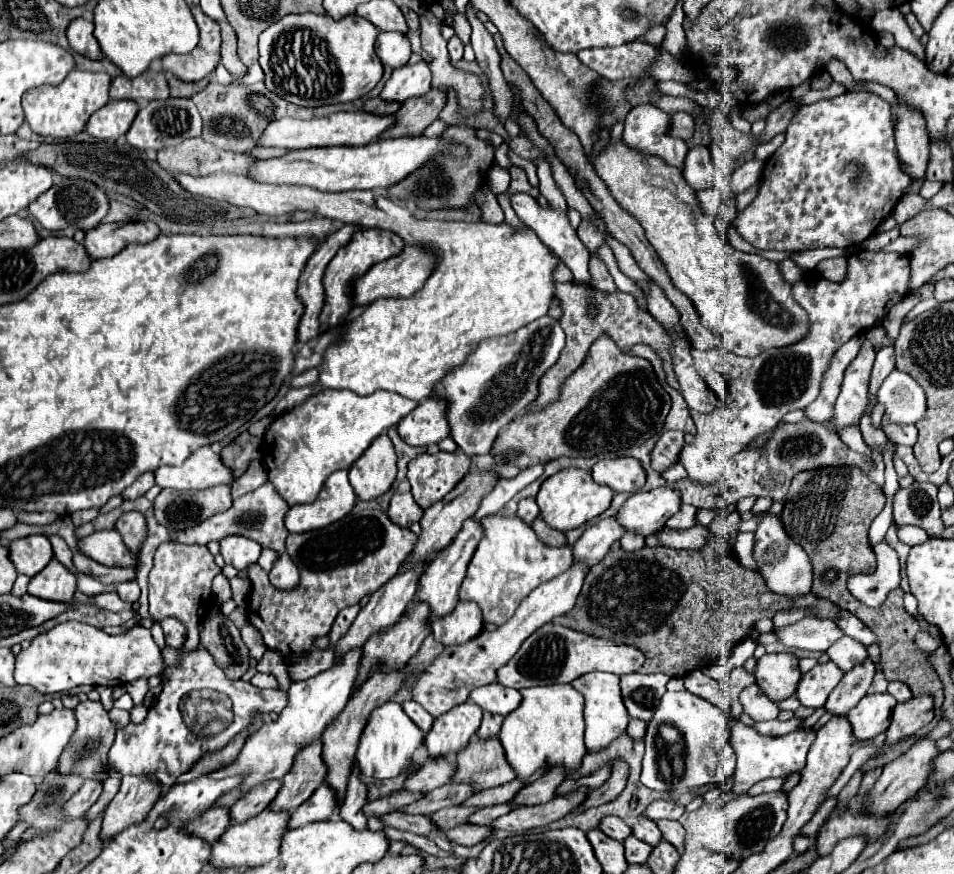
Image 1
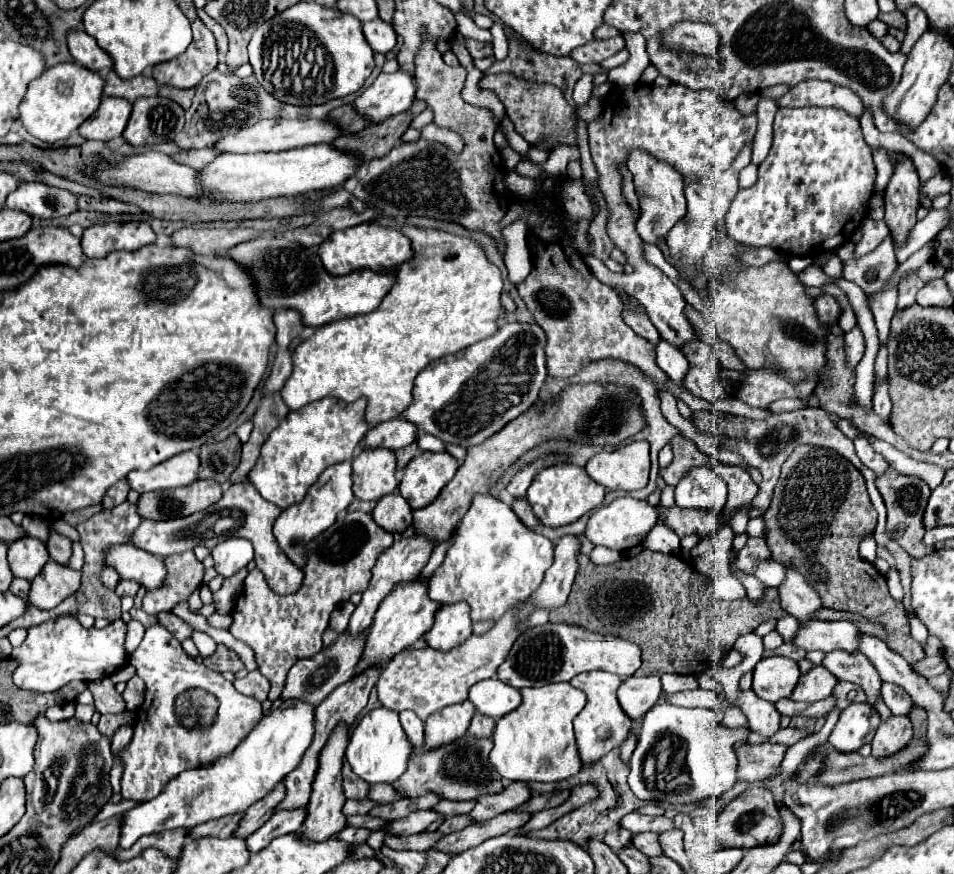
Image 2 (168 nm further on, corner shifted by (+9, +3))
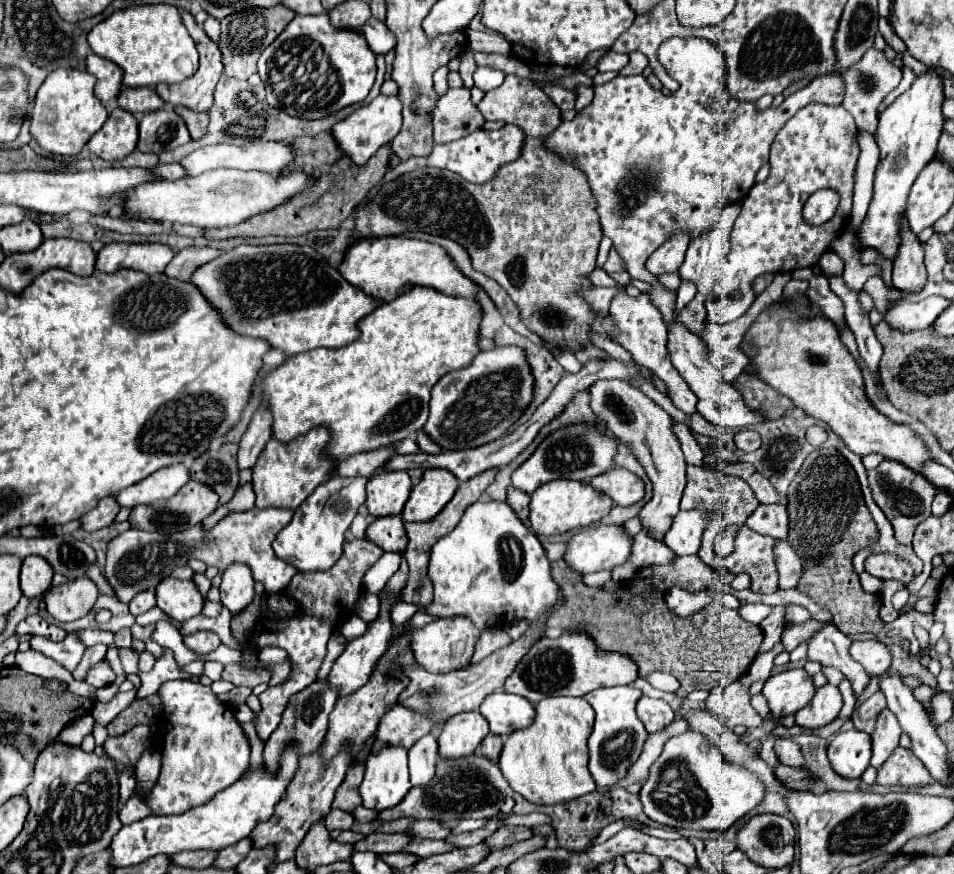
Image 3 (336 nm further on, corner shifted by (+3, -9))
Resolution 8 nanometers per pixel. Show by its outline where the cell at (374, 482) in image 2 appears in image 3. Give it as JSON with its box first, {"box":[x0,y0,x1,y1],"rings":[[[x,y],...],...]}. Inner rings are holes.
{"box":[367,470,411,516],"rings":[[[387,470],[369,478],[367,482],[367,502],[369,514],[373,516],[393,516],[401,514],[411,492],[411,480],[405,470]]]}

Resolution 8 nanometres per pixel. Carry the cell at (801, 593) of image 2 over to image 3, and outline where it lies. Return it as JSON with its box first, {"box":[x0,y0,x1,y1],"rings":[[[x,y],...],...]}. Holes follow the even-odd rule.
{"box":[807,622,869,696],"rings":[[[821,622],[821,624],[823,624],[821,630],[817,634],[813,634],[811,640],[807,642],[809,660],[815,660],[823,666],[835,666],[835,668],[843,670],[843,674],[853,684],[855,696],[859,696],[863,692],[863,688],[867,686],[869,676],[861,664],[851,660],[851,656],[849,656],[851,640],[843,632],[839,632],[839,628],[833,622]]]}

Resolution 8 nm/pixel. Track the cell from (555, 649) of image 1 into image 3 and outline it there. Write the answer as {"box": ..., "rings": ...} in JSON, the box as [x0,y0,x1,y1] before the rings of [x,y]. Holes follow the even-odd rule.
{"box":[505,634,639,704],"rings":[[[563,634],[559,638],[541,638],[535,642],[505,680],[505,692],[519,694],[535,704],[547,696],[585,696],[601,686],[631,684],[637,676],[639,666],[631,656],[623,652],[605,652],[585,634]]]}

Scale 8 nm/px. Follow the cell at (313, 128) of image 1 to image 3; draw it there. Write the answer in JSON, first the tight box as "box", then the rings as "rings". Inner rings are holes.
{"box":[181,140,295,176],"rings":[[[271,140],[271,142],[253,142],[253,144],[245,144],[245,146],[215,144],[215,146],[199,148],[199,150],[191,152],[189,156],[185,156],[185,158],[181,160],[181,164],[183,164],[185,170],[189,172],[189,176],[199,176],[199,174],[203,174],[203,172],[217,170],[217,168],[239,168],[239,170],[281,172],[283,168],[287,168],[289,164],[293,164],[293,160],[295,160],[295,152],[293,152],[291,144]]]}

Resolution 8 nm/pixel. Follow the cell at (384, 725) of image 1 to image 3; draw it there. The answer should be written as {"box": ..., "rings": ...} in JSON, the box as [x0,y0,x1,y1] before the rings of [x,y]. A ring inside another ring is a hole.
{"box":[359,746,409,808],"rings":[[[383,746],[365,758],[365,778],[359,788],[365,808],[393,808],[403,800],[409,788],[405,748]]]}

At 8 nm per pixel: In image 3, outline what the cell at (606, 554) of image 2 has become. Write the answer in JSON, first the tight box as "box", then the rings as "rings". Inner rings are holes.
{"box":[585,570,611,586],"rings":[[[609,570],[585,574],[585,584],[589,584],[589,586],[605,586],[609,580],[611,580],[611,572]]]}

